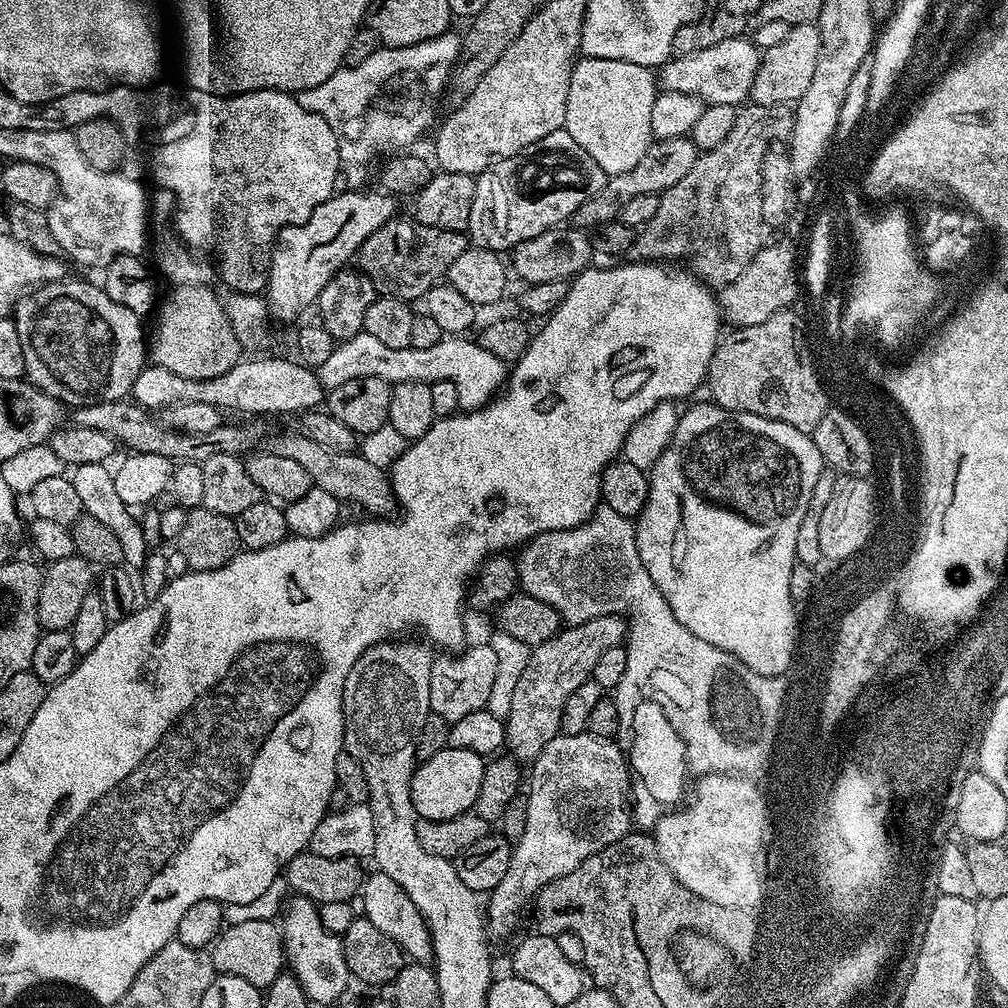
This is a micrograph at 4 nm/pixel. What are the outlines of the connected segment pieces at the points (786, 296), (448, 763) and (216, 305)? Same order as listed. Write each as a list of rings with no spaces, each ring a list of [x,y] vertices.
[[[780,240],[777,244],[765,243],[758,250],[758,254],[754,254],[750,266],[746,266],[746,270],[742,270],[742,274],[738,274],[738,278],[734,278],[734,282],[723,285],[718,292],[718,303],[723,323],[725,325],[732,324],[728,326],[733,329],[758,326],[758,322],[766,322],[766,318],[770,318],[770,314],[776,314],[783,308],[795,305],[797,300],[798,251],[796,252],[795,246],[788,240]]]
[[[443,748],[434,758],[423,761],[413,771],[410,782],[410,798],[414,802],[414,810],[421,820],[445,820],[454,818],[463,812],[475,809],[478,790],[482,786],[482,774],[484,773],[485,757],[474,754],[474,750],[458,750],[457,748]]]
[[[200,282],[184,283],[188,284],[182,285],[165,304],[163,301],[159,305],[152,328],[150,324],[146,348],[151,363],[187,380],[218,378],[240,363],[242,341],[234,334],[234,326],[230,326],[221,297],[203,288]]]

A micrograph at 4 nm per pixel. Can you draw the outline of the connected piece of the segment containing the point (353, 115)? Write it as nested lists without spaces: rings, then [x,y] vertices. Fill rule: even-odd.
[[[446,31],[430,41],[418,42],[417,45],[405,48],[381,46],[377,52],[370,54],[370,58],[366,58],[366,62],[341,66],[337,72],[330,74],[330,78],[326,78],[326,82],[322,82],[322,86],[314,86],[299,93],[300,104],[306,110],[322,114],[322,118],[330,122],[330,130],[334,130],[340,158],[345,165],[364,164],[367,160],[374,159],[379,152],[388,154],[393,150],[407,149],[404,147],[414,143],[420,132],[426,131],[432,123],[437,123],[436,100],[443,98],[444,87],[449,87],[452,69],[461,57],[461,37],[452,35],[451,31]]]

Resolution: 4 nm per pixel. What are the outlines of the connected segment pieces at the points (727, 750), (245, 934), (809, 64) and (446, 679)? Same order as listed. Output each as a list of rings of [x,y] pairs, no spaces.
[[[600,506],[586,523],[579,524],[577,528],[538,534],[519,549],[516,569],[520,575],[519,587],[527,595],[554,606],[554,610],[558,610],[560,619],[565,625],[581,624],[590,618],[598,618],[599,616],[626,617],[628,621],[626,674],[622,674],[622,682],[614,690],[614,696],[616,709],[622,714],[632,712],[632,749],[629,747],[626,755],[639,783],[640,780],[644,783],[645,788],[654,799],[664,804],[679,805],[685,799],[684,787],[688,784],[688,771],[696,772],[695,774],[707,774],[710,772],[723,773],[727,768],[736,768],[752,772],[752,769],[758,769],[761,764],[764,764],[769,744],[772,742],[773,728],[776,726],[776,721],[779,720],[784,706],[785,685],[782,683],[781,677],[754,674],[754,670],[750,670],[750,666],[746,666],[738,658],[734,658],[734,654],[730,654],[726,650],[718,650],[718,646],[710,646],[710,642],[702,642],[702,638],[690,634],[690,630],[686,630],[686,626],[682,626],[682,622],[678,622],[678,618],[674,618],[674,610],[670,610],[670,602],[666,602],[666,598],[662,598],[662,590],[658,590],[658,586],[654,586],[654,578],[650,578],[650,574],[646,574],[646,566],[642,566],[642,558],[638,554],[638,546],[636,545],[636,526],[629,517]]]
[[[271,920],[227,925],[212,941],[210,955],[212,967],[219,975],[242,978],[242,982],[250,982],[250,986],[261,990],[267,990],[270,982],[286,968],[282,928]]]
[[[815,23],[791,25],[784,41],[778,42],[778,46],[763,49],[758,74],[754,74],[751,103],[775,109],[776,104],[791,105],[800,100],[809,89],[814,70],[817,70],[821,49],[822,42]]]
[[[491,643],[476,644],[465,647],[455,654],[444,654],[433,659],[430,674],[430,706],[431,715],[441,716],[449,722],[458,718],[466,718],[466,714],[474,714],[474,710],[488,707],[490,690],[494,687],[494,674],[498,671],[498,658],[494,658]]]

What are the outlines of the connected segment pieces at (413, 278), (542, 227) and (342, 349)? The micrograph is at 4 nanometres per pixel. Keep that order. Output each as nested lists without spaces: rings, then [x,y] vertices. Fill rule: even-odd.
[[[393,218],[379,228],[360,247],[359,271],[368,275],[381,296],[393,296],[409,302],[419,301],[448,275],[448,267],[470,246],[463,232],[422,226],[414,218]],[[465,240],[465,241],[464,241]]]
[[[561,130],[546,134],[546,138],[502,162],[492,164],[475,177],[474,206],[470,206],[467,235],[477,248],[490,248],[499,253],[511,250],[517,244],[571,221],[578,206],[582,206],[586,198],[598,194],[598,190],[602,190],[609,179],[602,166],[598,166],[598,162],[594,162],[594,158],[590,158],[590,154],[586,154],[586,150],[582,150],[582,146],[578,146],[568,132]]]
[[[363,331],[354,334],[354,338],[339,341],[333,347],[330,358],[326,358],[326,362],[322,362],[318,375],[321,384],[328,390],[342,386],[342,382],[350,382],[350,378],[382,378],[390,385],[401,384],[402,382],[433,384],[439,380],[445,380],[446,382],[454,382],[454,387],[458,390],[458,402],[461,409],[482,408],[505,387],[509,369],[506,367],[505,361],[499,360],[494,354],[490,354],[490,350],[486,350],[475,339],[464,339],[468,338],[448,336],[439,340],[436,345],[429,346],[426,350],[418,350],[413,347],[395,348],[394,346],[386,346],[378,338],[374,338],[374,334]]]

